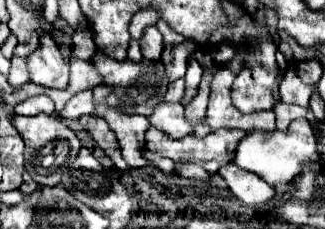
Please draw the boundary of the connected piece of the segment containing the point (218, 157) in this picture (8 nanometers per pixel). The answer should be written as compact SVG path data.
M151 127L147 133L147 149L169 157L175 163L195 163L207 173L217 173L219 167L235 159L235 147L243 135L247 135L247 131L217 129L203 139L187 135L175 141Z

